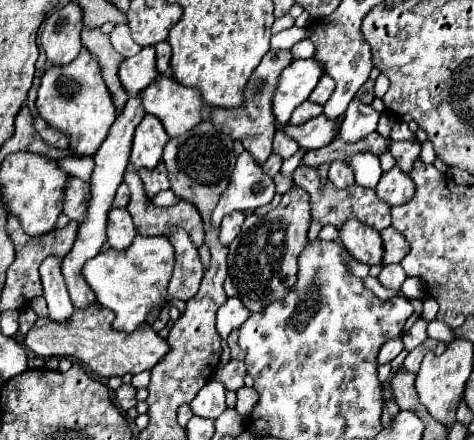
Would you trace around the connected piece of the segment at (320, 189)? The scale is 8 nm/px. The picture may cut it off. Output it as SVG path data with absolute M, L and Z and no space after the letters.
M300 165L294 173L292 179L298 187L306 189L310 195L310 203L312 203L312 219L320 221L322 225L334 225L336 229L340 229L348 219L358 219L364 225L370 225L378 231L390 227L390 205L380 201L374 189L366 189L360 185L350 185L346 189L336 189L330 181L320 181L320 173L318 167L308 167L308 165Z

